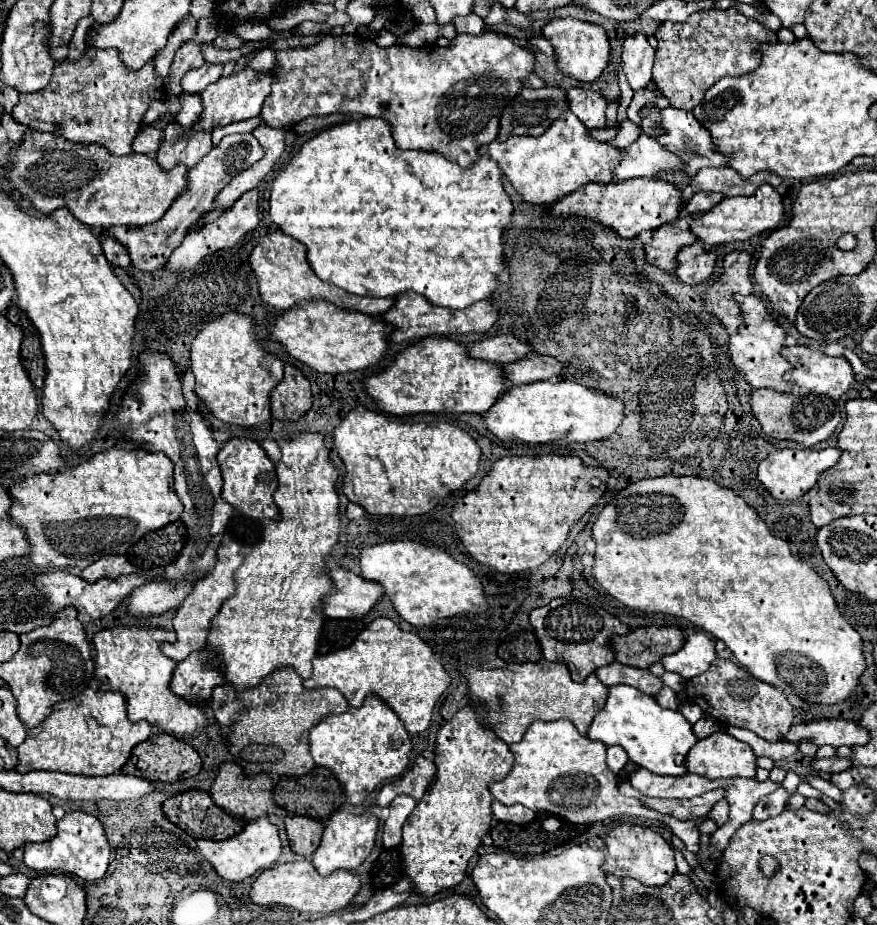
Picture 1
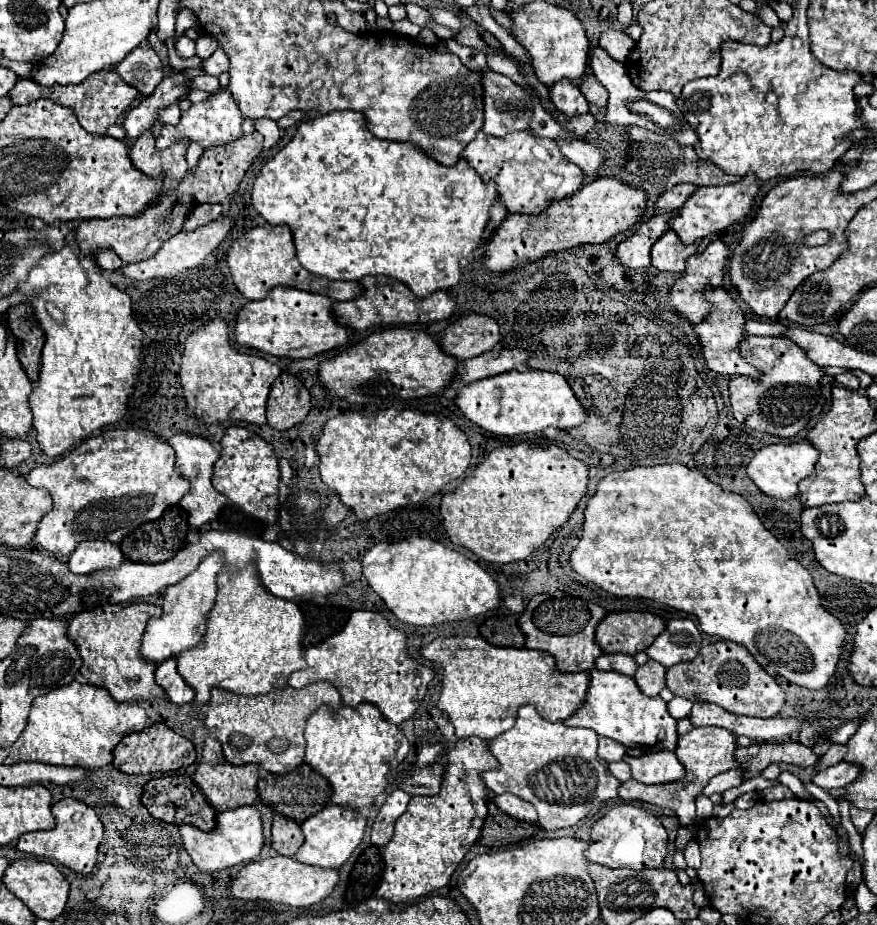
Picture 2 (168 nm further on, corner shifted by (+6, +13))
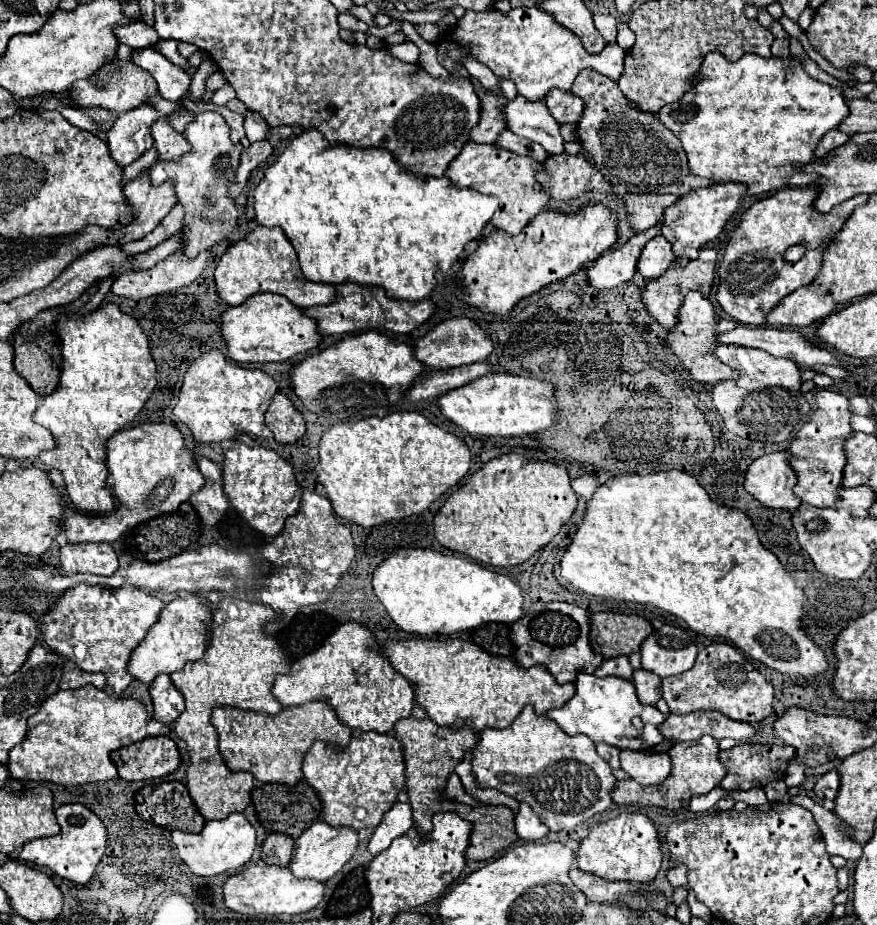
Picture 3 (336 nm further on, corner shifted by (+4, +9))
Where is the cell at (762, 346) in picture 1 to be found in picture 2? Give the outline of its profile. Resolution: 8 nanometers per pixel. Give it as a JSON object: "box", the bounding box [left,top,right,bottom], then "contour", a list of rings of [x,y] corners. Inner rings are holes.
{"box":[695,288,759,378],"contour":[[[707,288],[703,296],[707,298],[707,302],[711,302],[711,314],[707,314],[707,318],[703,318],[703,322],[695,326],[695,334],[699,338],[707,368],[725,376],[741,374],[741,376],[759,378],[759,372],[751,364],[747,364],[739,354],[739,340],[743,338],[743,332],[745,332],[743,328],[745,316],[737,310],[731,292],[727,292],[725,288]]]}

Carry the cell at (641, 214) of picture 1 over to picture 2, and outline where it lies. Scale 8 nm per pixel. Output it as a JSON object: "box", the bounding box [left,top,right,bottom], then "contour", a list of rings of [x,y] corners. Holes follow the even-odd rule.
{"box":[483,178,643,274],"contour":[[[599,178],[591,184],[583,184],[575,194],[567,198],[551,202],[539,216],[525,218],[521,214],[509,214],[493,238],[487,242],[483,266],[493,274],[507,274],[519,266],[543,260],[549,254],[585,244],[603,244],[619,232],[627,232],[643,216],[643,210],[643,190],[613,178]]]}

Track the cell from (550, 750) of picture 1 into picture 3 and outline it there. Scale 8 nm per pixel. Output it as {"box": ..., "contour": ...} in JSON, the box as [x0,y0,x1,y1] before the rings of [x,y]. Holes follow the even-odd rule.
{"box":[471,706,617,832],"contour":[[[525,706],[523,712],[513,722],[513,726],[505,730],[485,728],[473,750],[471,766],[475,784],[479,788],[495,788],[519,802],[527,802],[551,832],[575,830],[579,824],[595,818],[613,804],[611,792],[617,780],[611,774],[609,764],[595,752],[595,744],[591,742],[591,738],[567,736],[553,720],[537,716],[531,706]]]}

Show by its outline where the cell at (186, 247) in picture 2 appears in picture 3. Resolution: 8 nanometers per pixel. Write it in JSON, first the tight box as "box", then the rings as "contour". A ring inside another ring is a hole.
{"box":[111,250,211,300],"contour":[[[177,250],[175,254],[167,256],[165,260],[161,260],[157,266],[149,268],[149,270],[133,270],[133,272],[125,272],[121,276],[117,276],[117,280],[111,286],[113,294],[125,296],[125,298],[133,298],[133,300],[141,300],[141,298],[149,298],[155,294],[165,294],[165,292],[175,292],[177,288],[189,286],[195,278],[201,276],[201,272],[205,270],[207,262],[211,258],[211,250],[203,250],[201,254],[197,254],[193,260],[187,258],[185,250]]]}

